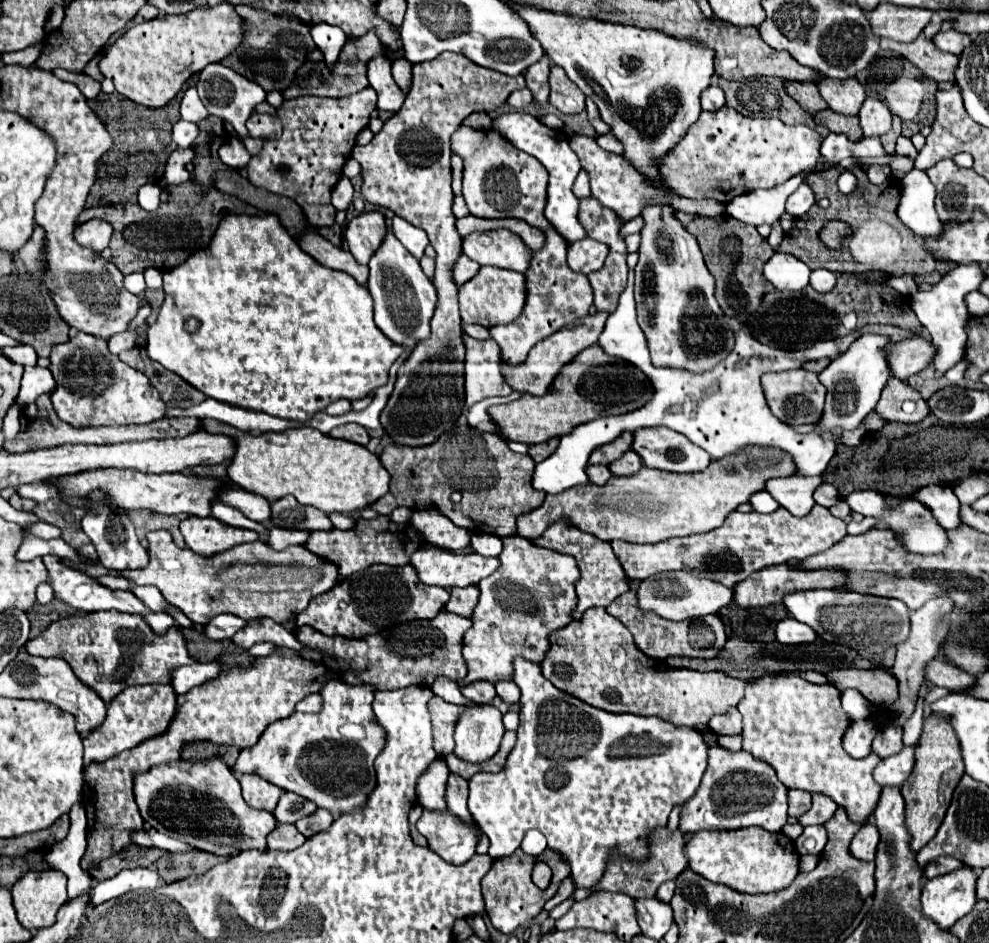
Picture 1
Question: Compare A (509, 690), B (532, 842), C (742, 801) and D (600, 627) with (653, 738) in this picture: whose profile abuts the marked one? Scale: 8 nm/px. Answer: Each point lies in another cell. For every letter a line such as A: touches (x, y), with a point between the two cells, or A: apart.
A: touches (519, 689)
B: touches (539, 832)
C: touches (705, 769)
D: touches (608, 710)

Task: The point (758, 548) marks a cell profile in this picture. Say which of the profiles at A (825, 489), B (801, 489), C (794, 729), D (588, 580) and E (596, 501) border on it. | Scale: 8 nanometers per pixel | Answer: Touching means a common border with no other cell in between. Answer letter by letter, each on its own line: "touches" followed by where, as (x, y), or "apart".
A: touches (822, 505)
B: touches (795, 514)
C: apart
D: touches (617, 559)
E: touches (673, 536)

